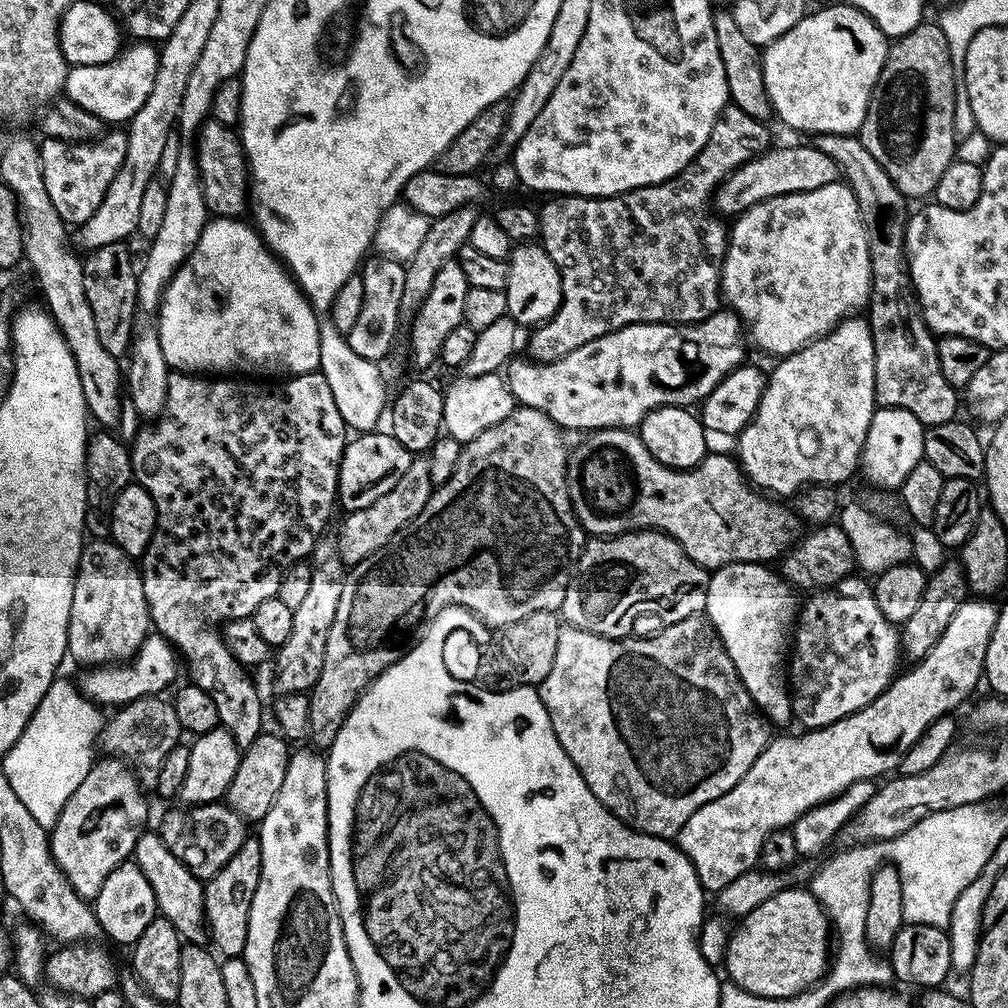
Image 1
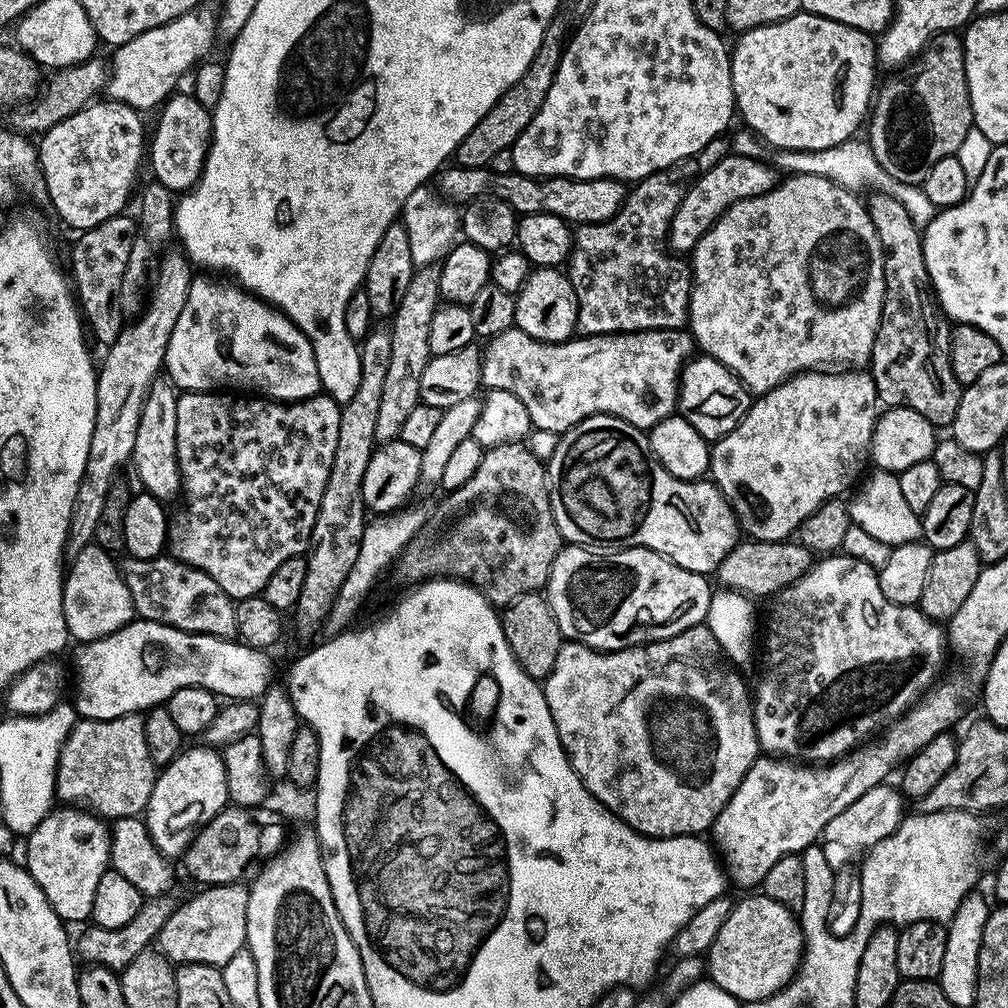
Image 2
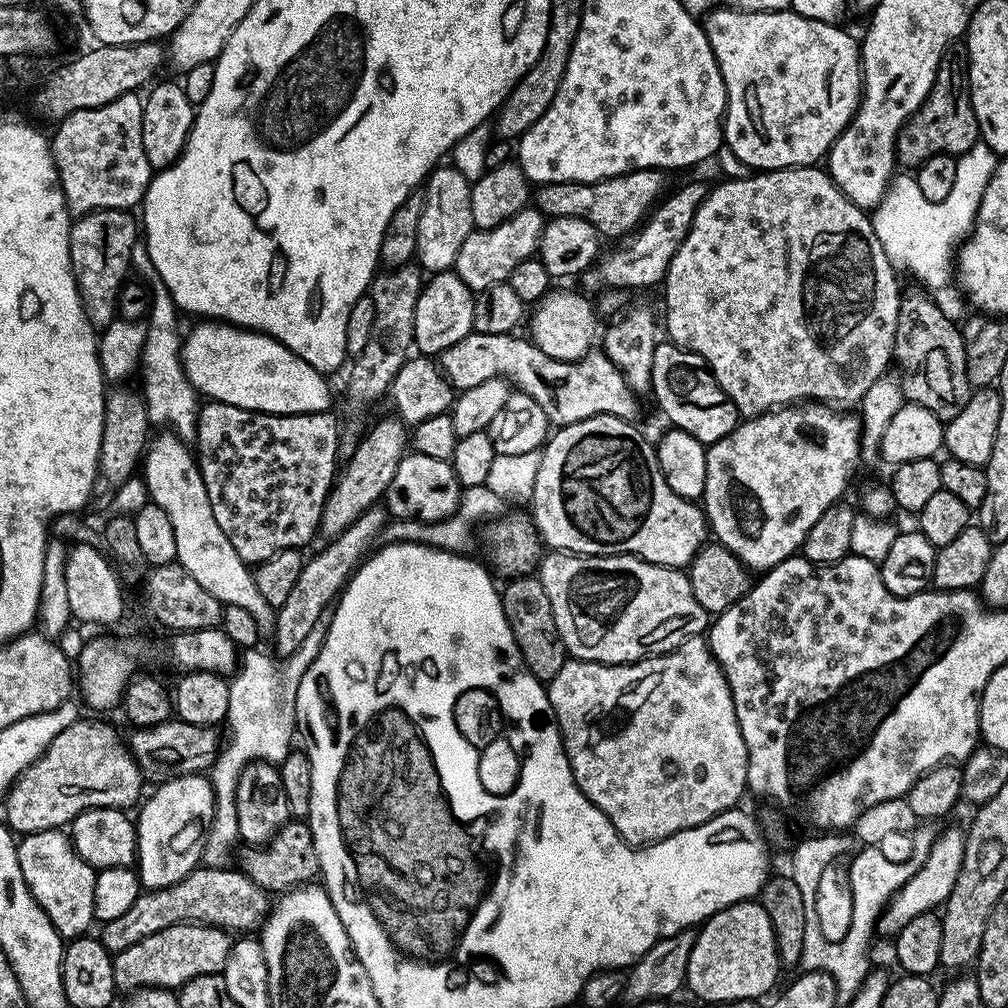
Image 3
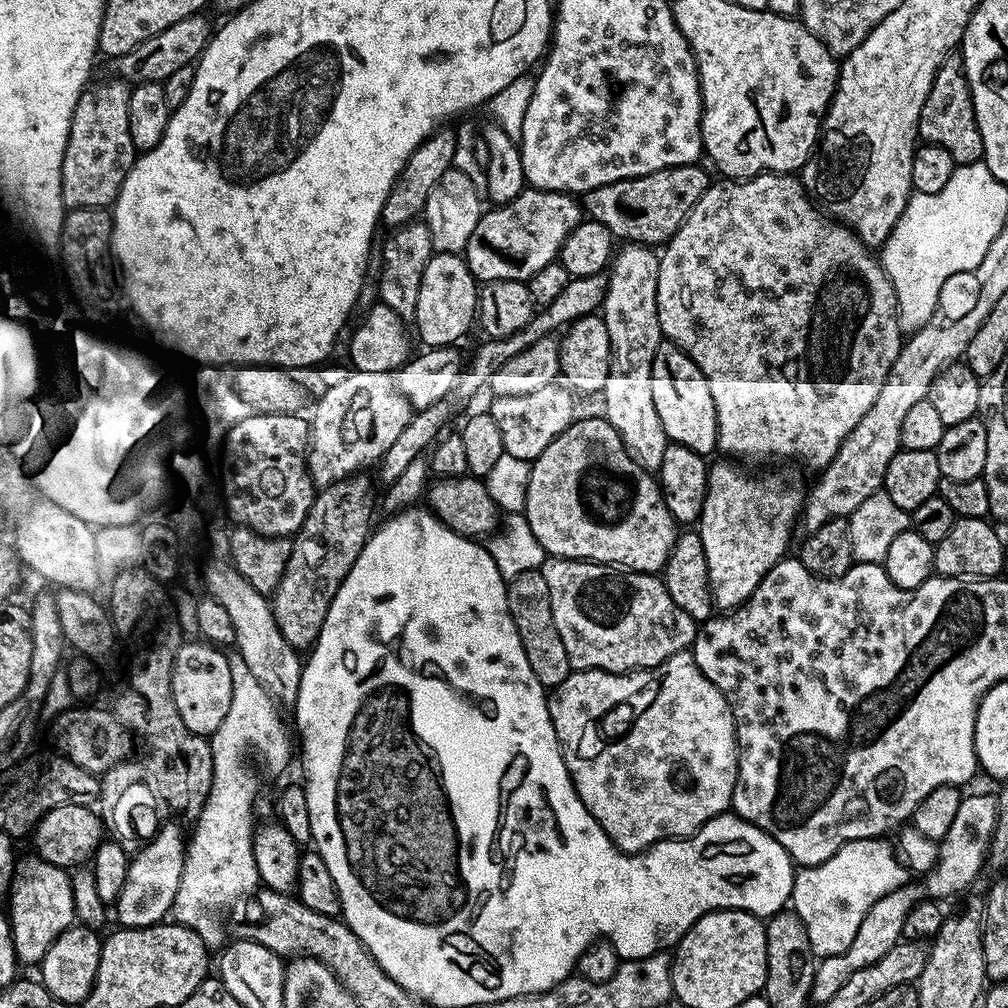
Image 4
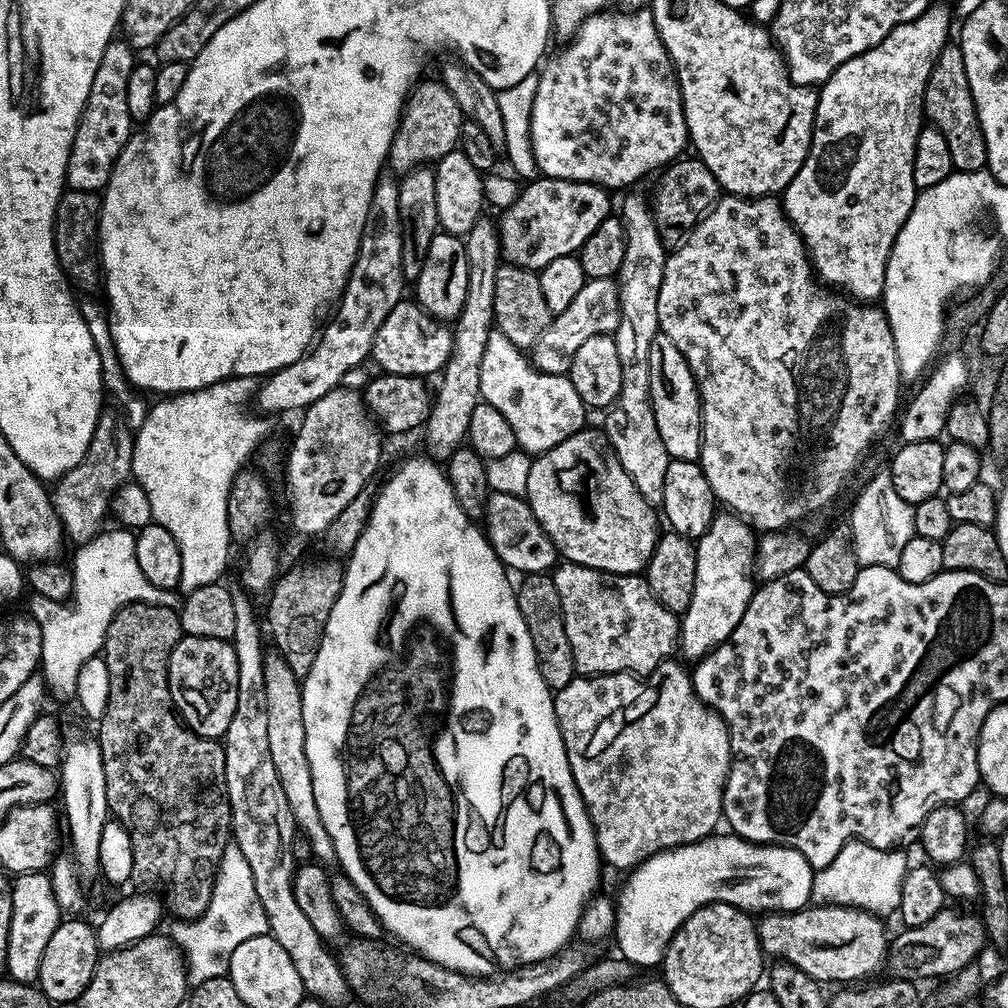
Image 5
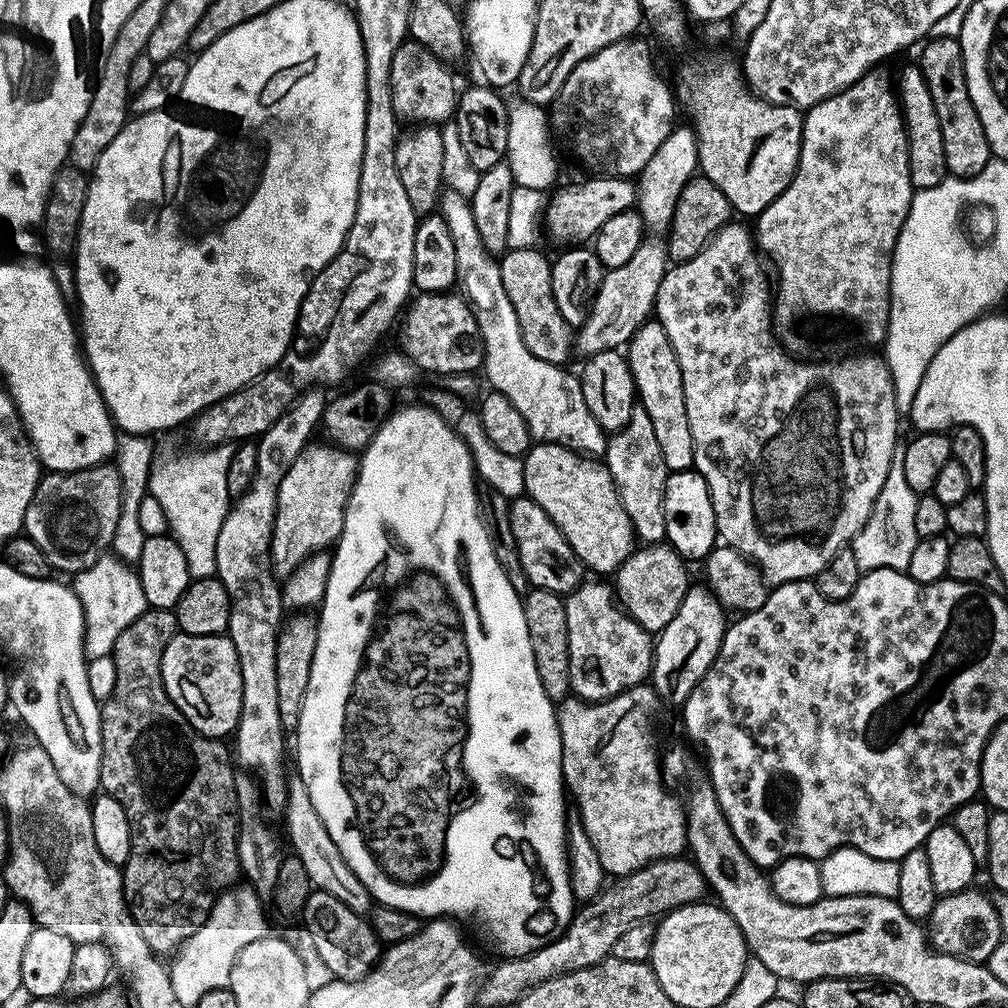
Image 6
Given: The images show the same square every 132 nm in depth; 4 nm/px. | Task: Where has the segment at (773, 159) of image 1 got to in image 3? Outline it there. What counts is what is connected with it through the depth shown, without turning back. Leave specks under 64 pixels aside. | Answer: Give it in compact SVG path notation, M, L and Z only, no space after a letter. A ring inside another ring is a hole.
M684 184L677 192L669 191L639 225L635 235L621 243L625 243L621 248L614 249L609 256L601 255L591 268L580 273L579 287L585 293L600 294L605 290L629 290L628 288L648 288L651 284L659 285L668 272L674 254L678 254L678 246L682 246L690 230L698 206L706 199L709 191L709 185L704 184Z

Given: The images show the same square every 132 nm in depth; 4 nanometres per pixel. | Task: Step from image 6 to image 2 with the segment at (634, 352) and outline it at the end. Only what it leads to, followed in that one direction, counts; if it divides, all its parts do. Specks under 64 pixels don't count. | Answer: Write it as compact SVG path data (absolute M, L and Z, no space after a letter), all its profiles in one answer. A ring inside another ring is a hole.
M703 354L689 359L680 373L680 395L678 397L678 412L684 417L702 438L715 442L730 434L753 404L753 397L734 373L722 362L712 356Z

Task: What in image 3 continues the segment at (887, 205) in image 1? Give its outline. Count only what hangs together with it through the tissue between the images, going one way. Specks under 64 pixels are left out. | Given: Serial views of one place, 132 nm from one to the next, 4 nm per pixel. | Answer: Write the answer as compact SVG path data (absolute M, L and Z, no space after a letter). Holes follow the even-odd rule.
M924 290L912 292L900 301L900 313L896 323L896 351L894 353L895 367L900 367L904 398L909 404L924 406L933 412L941 422L954 419L962 406L973 394L972 383L966 374L966 350L964 349L964 334L959 327L952 325L952 320L931 300Z

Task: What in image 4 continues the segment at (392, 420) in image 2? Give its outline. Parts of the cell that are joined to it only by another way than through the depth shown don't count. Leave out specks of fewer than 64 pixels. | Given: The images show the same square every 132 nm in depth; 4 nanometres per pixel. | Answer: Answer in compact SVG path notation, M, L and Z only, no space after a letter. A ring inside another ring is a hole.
M364 474L349 476L317 491L306 514L306 522L302 522L292 540L286 574L270 600L282 636L291 648L294 648L294 642L290 641L298 636L306 642L306 650L315 644L322 622L326 622L330 602L334 602L334 594L338 594L346 574L354 567L373 528L372 484Z

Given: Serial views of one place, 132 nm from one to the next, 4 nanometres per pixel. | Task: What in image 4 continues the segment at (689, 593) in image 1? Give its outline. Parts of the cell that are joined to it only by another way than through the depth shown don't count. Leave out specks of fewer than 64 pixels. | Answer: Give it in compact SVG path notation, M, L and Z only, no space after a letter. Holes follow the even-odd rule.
M548 558L538 570L546 578L546 586L550 586L554 626L558 626L558 638L562 638L562 646L566 646L573 669L621 673L655 668L666 658L691 649L698 631L697 621L692 620L686 610L674 606L674 598L670 598L659 575L563 558Z

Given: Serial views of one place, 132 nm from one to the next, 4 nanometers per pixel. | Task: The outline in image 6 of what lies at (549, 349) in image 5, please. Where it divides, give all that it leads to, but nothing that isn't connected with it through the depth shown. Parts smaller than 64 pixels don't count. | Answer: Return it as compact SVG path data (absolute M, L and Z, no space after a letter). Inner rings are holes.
M642 242L638 250L634 250L634 258L630 258L626 266L609 268L605 271L604 279L600 281L591 297L588 316L583 324L579 325L574 336L574 348L575 351L581 352L581 357L587 358L611 348L619 349L629 343L636 329L653 311L658 286L666 271L664 260L666 261L664 244Z

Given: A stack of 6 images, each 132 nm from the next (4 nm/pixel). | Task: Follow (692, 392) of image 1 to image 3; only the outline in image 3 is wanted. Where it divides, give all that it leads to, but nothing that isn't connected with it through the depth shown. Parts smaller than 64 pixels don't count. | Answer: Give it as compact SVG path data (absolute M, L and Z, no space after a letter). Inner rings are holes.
M473 330L462 342L454 342L454 346L441 352L438 365L456 390L490 382L495 376L511 382L546 410L546 418L552 426L582 422L595 416L617 416L629 422L637 419L637 393L602 350L593 350L581 360L559 360L542 354L537 344L525 337L523 340L520 334L482 334Z

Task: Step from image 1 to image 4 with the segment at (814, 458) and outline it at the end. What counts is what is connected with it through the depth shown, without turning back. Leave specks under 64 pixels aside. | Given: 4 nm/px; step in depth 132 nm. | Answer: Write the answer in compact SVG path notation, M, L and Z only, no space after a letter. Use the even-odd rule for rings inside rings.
M721 461L709 467L707 492L696 531L706 558L713 605L731 610L745 604L769 570L785 559L792 528L801 517L804 494L784 482L749 480L739 465Z

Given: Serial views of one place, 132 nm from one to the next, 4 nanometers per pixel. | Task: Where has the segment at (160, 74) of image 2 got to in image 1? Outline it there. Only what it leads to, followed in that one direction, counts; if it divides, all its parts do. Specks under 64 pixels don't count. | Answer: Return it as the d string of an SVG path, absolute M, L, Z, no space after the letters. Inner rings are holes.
M136 42L133 45L129 52L128 49L121 51L115 60L105 64L78 64L69 67L63 95L109 125L120 126L131 120L134 114L138 114L138 110L142 110L142 102L150 98L154 74L158 74L160 61L157 49L151 43Z

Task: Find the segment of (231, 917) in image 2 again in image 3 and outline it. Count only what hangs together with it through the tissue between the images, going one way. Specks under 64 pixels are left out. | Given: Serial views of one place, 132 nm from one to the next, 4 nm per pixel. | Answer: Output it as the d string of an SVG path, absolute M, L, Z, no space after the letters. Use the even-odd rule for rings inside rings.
M175 924L166 930L158 930L158 934L150 934L150 938L142 938L142 942L134 942L126 950L115 953L114 982L121 993L131 994L137 988L170 988L179 990L186 982L199 976L214 976L224 971L224 963L230 954L234 940L225 929L213 928L211 924Z

